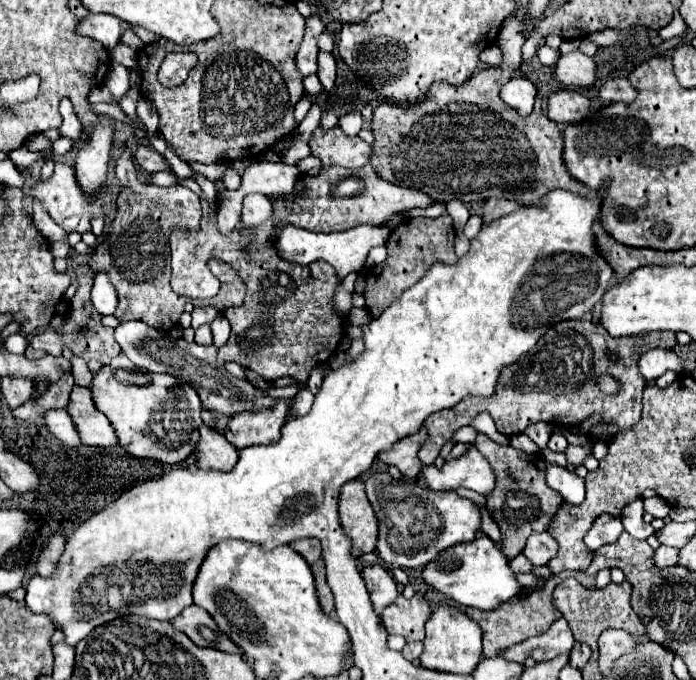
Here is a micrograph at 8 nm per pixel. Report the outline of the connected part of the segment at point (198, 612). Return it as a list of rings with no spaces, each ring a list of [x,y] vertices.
[[[191,605],[185,611],[181,611],[171,625],[175,629],[179,629],[181,633],[185,633],[195,645],[199,647],[217,647],[221,651],[229,651],[229,653],[241,653],[237,651],[237,645],[233,645],[223,633],[221,629],[217,629],[217,623],[209,617],[209,613],[205,613],[201,607]]]

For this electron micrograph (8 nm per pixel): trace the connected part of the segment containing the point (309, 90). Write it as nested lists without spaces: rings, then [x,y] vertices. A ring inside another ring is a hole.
[[[316,74],[304,77],[303,85],[304,85],[305,92],[308,95],[316,95],[323,91],[323,88]]]

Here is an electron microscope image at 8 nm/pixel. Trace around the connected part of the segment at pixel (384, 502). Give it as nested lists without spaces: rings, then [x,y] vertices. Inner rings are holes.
[[[387,471],[375,473],[365,479],[367,497],[379,519],[379,541],[377,555],[387,565],[419,569],[429,561],[437,559],[445,549],[467,543],[475,539],[475,533],[481,531],[481,511],[479,507],[457,493],[431,491],[423,485],[409,483],[405,479],[395,481]]]

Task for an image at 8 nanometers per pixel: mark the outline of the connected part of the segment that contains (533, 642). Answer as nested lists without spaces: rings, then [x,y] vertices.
[[[565,617],[557,619],[547,633],[543,635],[535,635],[525,639],[523,643],[513,645],[513,649],[505,649],[505,655],[509,661],[517,661],[523,663],[527,657],[533,657],[535,661],[545,661],[545,659],[553,659],[565,651],[571,651],[575,639],[571,633],[571,627],[567,623]]]

